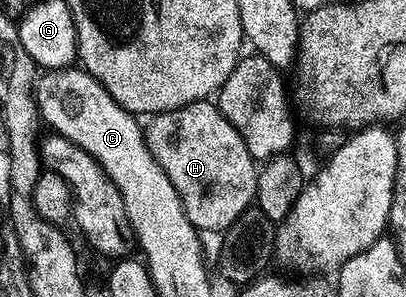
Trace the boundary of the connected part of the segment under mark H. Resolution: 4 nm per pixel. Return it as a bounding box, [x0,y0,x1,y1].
[145,99,257,233]

